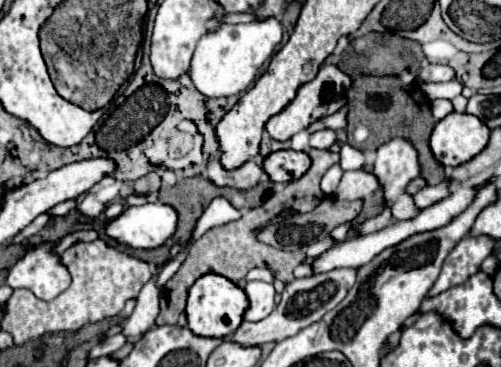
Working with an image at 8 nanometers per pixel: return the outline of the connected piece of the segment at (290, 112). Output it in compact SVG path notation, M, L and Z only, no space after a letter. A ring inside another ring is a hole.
M322 65L320 71L318 71L318 75L316 75L310 83L306 83L306 85L302 85L302 87L298 89L294 101L292 101L282 113L274 115L274 117L266 123L266 131L268 131L270 137L274 137L276 141L288 141L288 139L290 139L292 135L296 135L298 131L308 129L316 119L326 117L326 115L332 115L332 113L336 113L340 107L344 107L344 103L346 103L344 91L350 87L350 83L352 83L352 79L350 79L346 73L342 73L338 67L334 67L334 65Z

